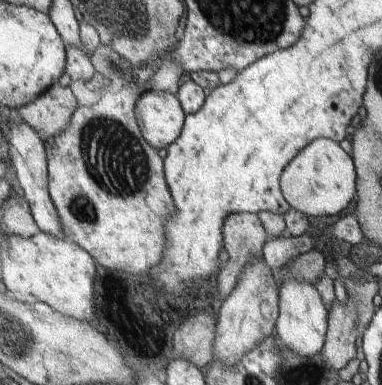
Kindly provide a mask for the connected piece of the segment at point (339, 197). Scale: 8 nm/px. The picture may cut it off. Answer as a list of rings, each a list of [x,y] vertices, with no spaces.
[[[320,137],[302,149],[282,173],[281,189],[288,204],[306,216],[342,214],[356,197],[356,165],[340,143]]]

